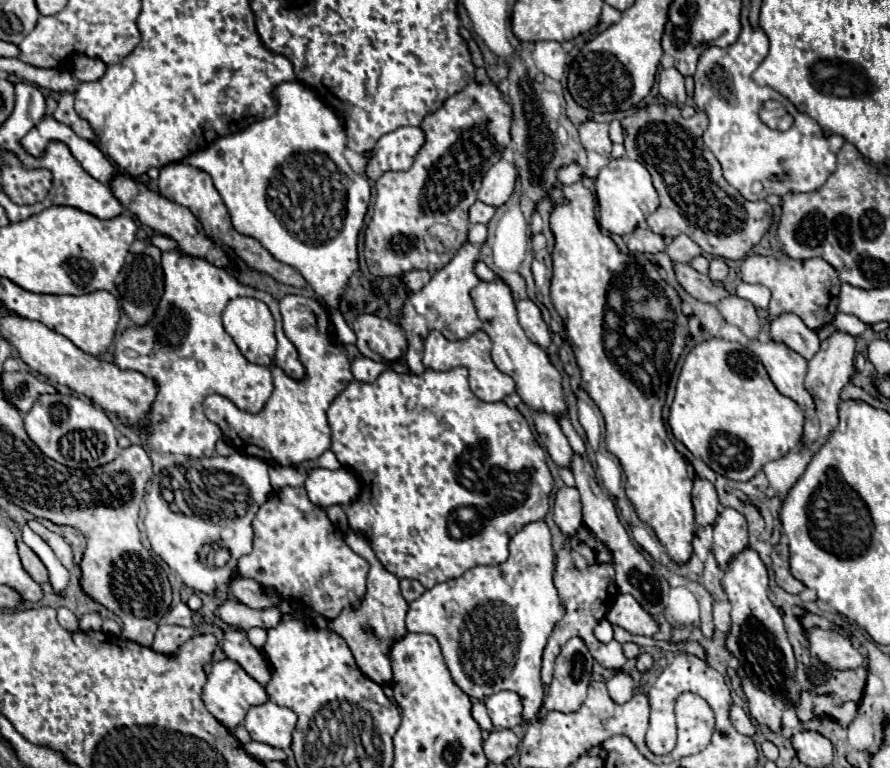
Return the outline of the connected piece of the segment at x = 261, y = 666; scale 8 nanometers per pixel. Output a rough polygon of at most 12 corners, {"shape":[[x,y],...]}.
{"shape":[[240,629],[224,631],[222,649],[260,685],[270,663]]}

